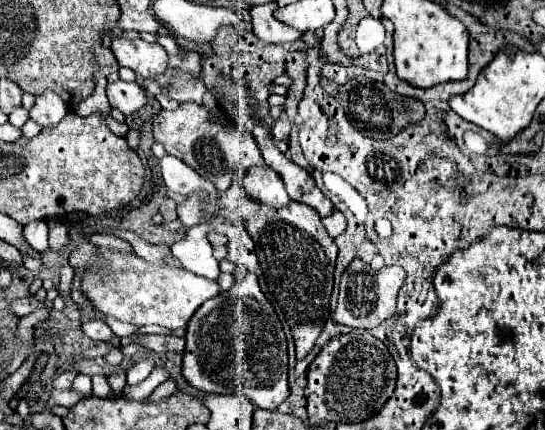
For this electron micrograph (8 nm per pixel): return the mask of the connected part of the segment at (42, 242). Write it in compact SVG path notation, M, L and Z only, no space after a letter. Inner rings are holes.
M34 221L24 225L24 239L34 251L44 251L48 247L48 225L46 221Z

